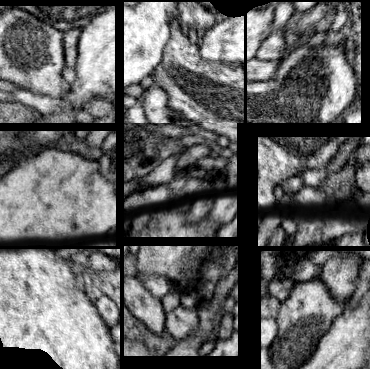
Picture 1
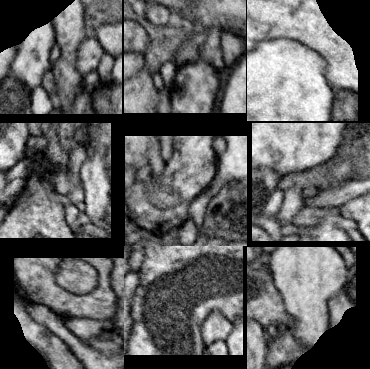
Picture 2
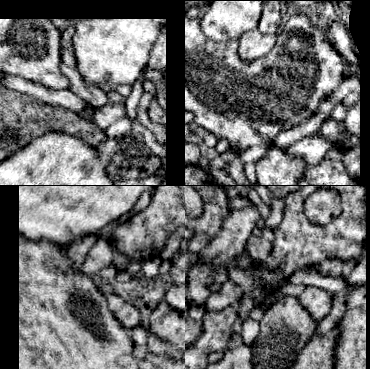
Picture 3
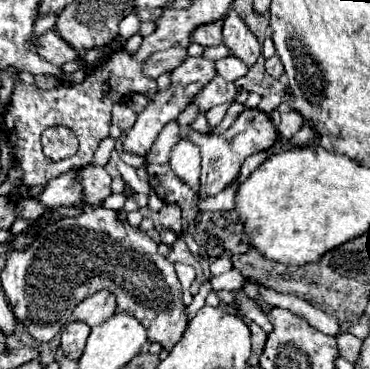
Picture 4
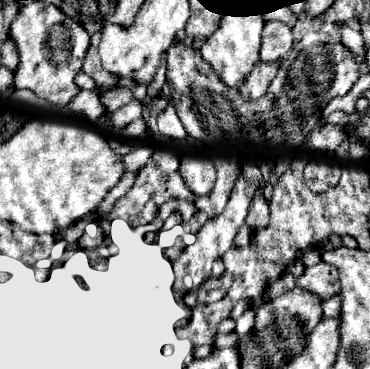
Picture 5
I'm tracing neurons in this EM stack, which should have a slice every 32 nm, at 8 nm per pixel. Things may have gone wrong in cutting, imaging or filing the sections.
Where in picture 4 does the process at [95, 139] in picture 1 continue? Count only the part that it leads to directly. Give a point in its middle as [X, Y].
[231, 280]

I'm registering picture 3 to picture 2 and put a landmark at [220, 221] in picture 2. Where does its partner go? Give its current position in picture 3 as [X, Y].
[148, 156]

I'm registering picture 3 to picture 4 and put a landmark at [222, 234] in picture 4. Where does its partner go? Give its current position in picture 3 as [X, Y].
[120, 160]

